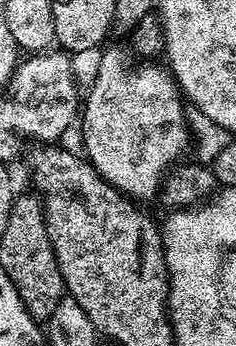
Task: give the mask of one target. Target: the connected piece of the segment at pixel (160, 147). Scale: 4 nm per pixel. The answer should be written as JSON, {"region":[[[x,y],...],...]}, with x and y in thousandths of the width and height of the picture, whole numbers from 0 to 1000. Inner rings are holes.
{"region":[[[525,145],[436,147],[411,225],[347,295],[352,442],[441,523],[525,569],[614,590],[674,564],[695,517],[775,460],[797,416],[805,428],[805,379],[742,225],[691,188],[593,188],[559,191]]]}

